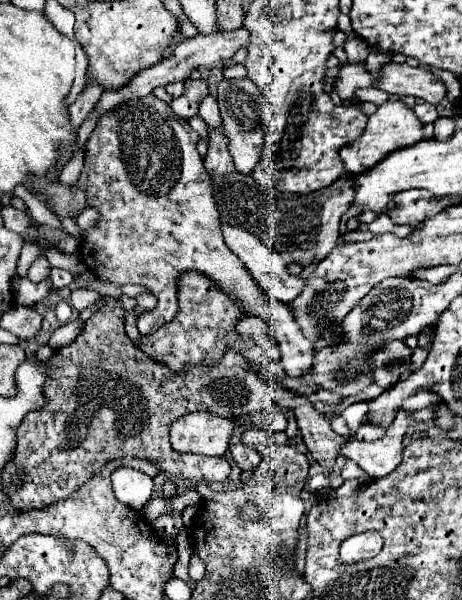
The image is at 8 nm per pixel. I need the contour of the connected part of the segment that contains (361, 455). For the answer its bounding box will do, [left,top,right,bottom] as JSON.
[342,412,410,478]

